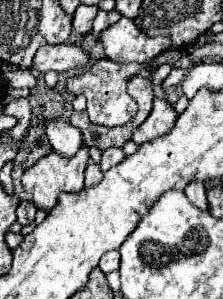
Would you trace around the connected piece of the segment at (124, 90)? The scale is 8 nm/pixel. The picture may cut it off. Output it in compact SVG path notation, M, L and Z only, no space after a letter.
M156 58L146 62L146 64L112 64L110 60L94 60L88 68L84 68L84 72L70 76L66 82L66 88L70 94L80 96L84 94L88 98L88 116L94 124L102 124L102 126L122 126L126 122L130 122L136 114L136 102L132 96L128 96L128 82L132 76L138 76L142 72L156 72Z

